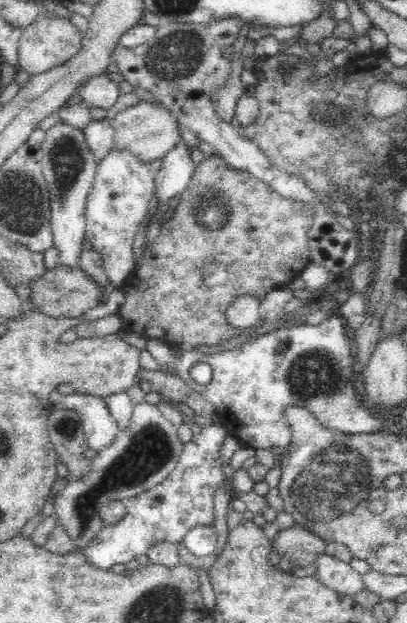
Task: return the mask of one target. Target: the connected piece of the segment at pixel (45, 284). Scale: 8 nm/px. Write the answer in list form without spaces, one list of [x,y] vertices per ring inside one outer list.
[[[57,265],[54,269],[47,271],[45,275],[30,285],[32,293],[30,293],[30,303],[23,304],[25,309],[33,309],[40,313],[55,318],[77,318],[94,309],[103,306],[100,302],[102,289],[94,282],[82,269],[73,269]]]

